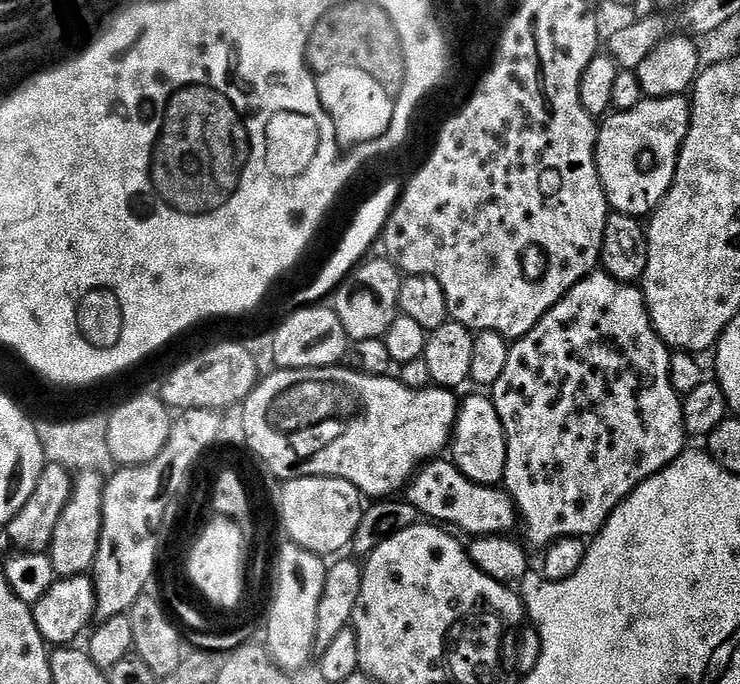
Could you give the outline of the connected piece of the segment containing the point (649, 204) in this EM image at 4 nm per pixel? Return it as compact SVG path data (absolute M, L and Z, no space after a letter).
M687 95L644 98L635 108L615 114L599 125L596 169L609 209L613 213L644 218L655 212L674 182L680 148L692 121L692 105Z

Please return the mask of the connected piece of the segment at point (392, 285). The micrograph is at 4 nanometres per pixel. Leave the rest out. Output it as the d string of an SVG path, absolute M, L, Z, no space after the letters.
M386 258L372 259L365 259L349 272L330 300L331 307L338 314L338 322L342 322L342 330L346 330L352 342L383 338L400 312L401 273Z

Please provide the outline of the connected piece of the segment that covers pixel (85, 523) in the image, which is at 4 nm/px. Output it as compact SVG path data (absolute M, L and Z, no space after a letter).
M96 472L75 473L72 482L72 493L66 502L66 510L62 510L62 518L58 518L58 526L54 526L54 538L50 549L50 559L57 577L83 576L95 565L98 554L98 542L102 534L102 502L104 501L105 477Z

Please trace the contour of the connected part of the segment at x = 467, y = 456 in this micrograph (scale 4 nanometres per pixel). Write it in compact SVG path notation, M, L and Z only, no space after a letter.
M484 394L463 397L456 413L456 427L452 429L450 441L451 463L470 482L496 486L503 481L506 474L506 434L502 422L498 418L498 410L492 405L491 399Z

